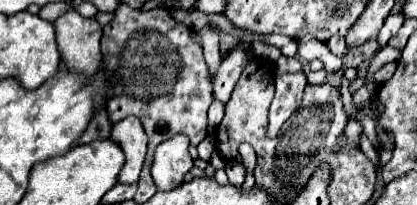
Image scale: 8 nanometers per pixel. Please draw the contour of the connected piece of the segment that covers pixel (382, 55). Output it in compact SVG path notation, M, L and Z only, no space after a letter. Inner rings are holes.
M385 46L385 48L381 48L377 54L375 54L375 58L373 58L373 62L371 62L371 66L369 66L369 72L375 72L379 66L383 66L383 64L387 64L387 62L397 62L401 58L401 50L399 48L393 48L393 46Z

